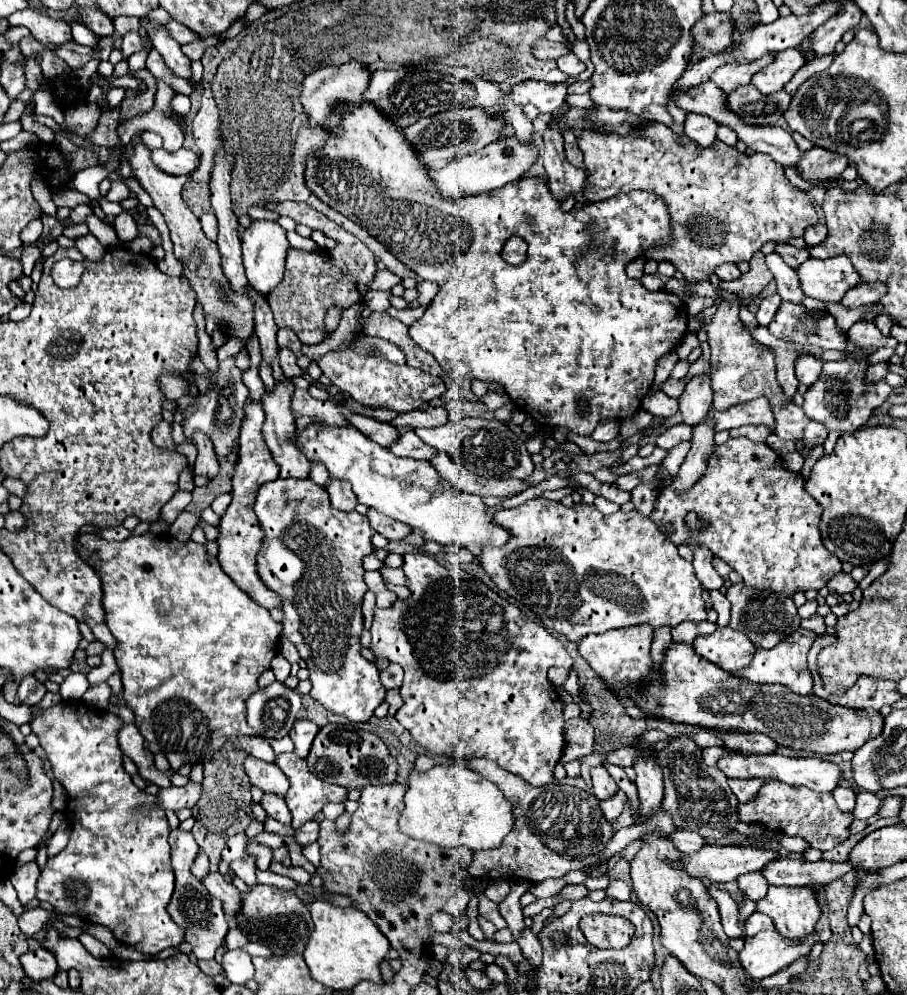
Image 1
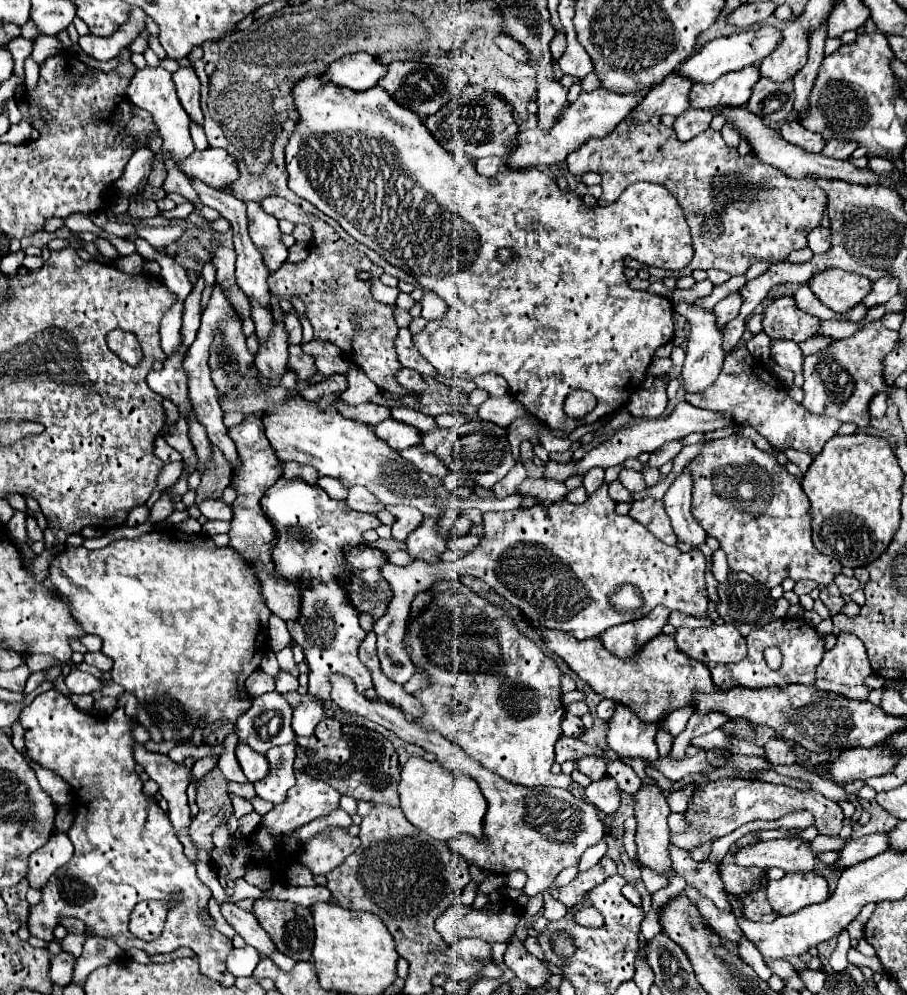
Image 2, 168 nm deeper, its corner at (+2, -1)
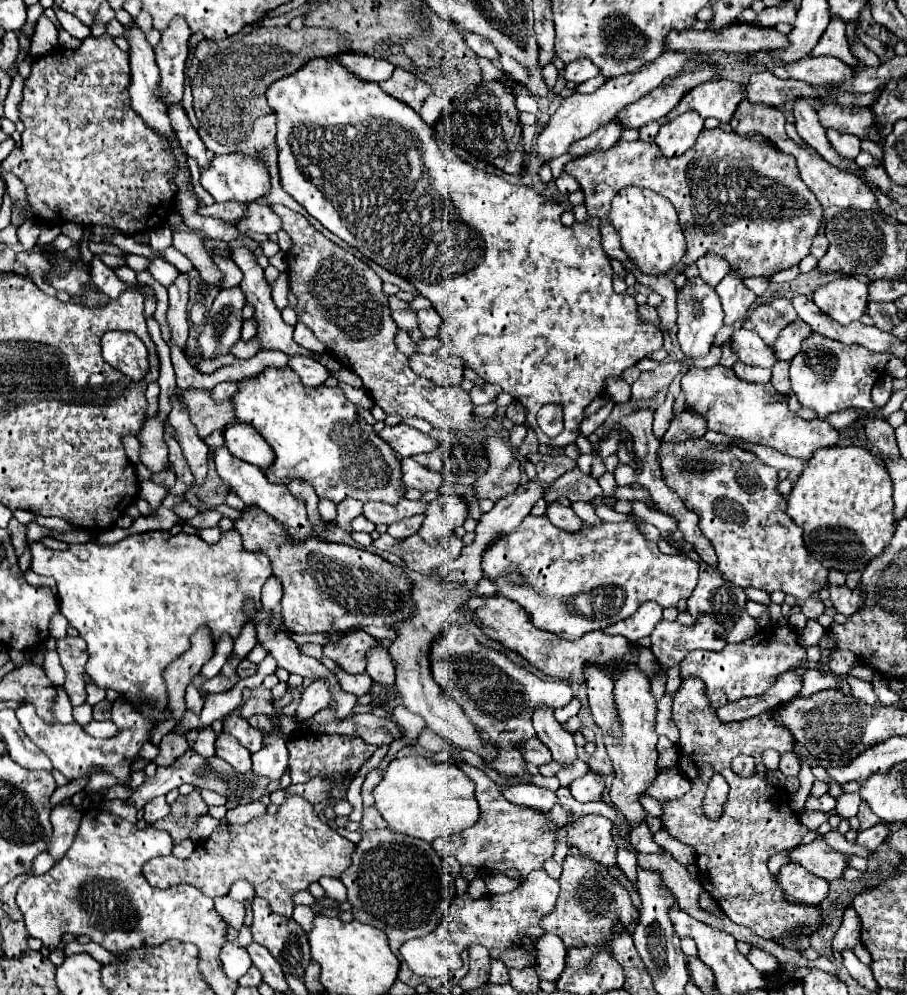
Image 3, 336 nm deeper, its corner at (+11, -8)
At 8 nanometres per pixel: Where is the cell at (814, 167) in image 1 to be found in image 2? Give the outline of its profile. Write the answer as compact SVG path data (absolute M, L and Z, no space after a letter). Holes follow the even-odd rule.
M831 139L821 153L823 153L825 157L833 157L833 159L849 159L851 153L853 153L857 147L859 147L859 145L857 145L855 141L849 141L849 139Z

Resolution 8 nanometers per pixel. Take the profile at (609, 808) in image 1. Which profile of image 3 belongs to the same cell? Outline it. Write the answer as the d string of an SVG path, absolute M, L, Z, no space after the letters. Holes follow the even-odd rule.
M588 772L584 778L578 778L570 784L570 792L578 802L598 802L606 790L604 778L600 774Z

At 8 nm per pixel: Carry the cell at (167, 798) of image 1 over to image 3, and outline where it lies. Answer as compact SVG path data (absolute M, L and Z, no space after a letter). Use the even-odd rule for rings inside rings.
M202 728L200 734L198 734L198 740L192 744L192 750L204 758L212 758L216 754L216 734L212 732L212 728Z

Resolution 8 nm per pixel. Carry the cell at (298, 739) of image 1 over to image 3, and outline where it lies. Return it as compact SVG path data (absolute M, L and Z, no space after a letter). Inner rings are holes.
M320 680L312 682L304 692L302 692L302 698L300 698L300 704L292 716L292 720L296 720L298 724L310 720L316 712L320 712L322 708L328 708L330 700L328 700L328 686Z

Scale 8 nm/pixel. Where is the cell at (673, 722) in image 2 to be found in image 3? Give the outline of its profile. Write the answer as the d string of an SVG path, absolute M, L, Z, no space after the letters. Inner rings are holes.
M770 624L746 642L726 644L724 652L692 652L692 656L680 664L680 676L700 678L706 684L706 698L710 702L710 708L716 710L744 696L762 696L768 688L774 686L780 674L794 670L804 658L806 648L798 644L796 630L792 626Z

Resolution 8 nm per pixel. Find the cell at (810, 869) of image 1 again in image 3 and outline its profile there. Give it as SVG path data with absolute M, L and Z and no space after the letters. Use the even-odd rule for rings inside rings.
M876 824L868 830L862 830L856 838L856 844L868 848L870 852L876 852L878 846L886 840L886 836L888 836L888 824Z

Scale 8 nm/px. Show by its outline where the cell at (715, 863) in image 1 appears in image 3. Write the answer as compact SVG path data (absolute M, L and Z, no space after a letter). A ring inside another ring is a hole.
M826 842L796 846L788 854L790 854L790 862L796 862L802 868L808 868L808 872L820 878L826 878L828 882L840 878L846 868L846 856L832 850Z

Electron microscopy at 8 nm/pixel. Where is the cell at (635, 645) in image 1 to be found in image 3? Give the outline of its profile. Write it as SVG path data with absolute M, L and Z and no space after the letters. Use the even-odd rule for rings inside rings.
M644 604L638 608L636 616L630 616L618 624L612 624L608 628L604 628L604 634L610 634L610 636L624 636L628 640L640 640L644 636L650 636L654 626L662 620L662 608L660 604Z

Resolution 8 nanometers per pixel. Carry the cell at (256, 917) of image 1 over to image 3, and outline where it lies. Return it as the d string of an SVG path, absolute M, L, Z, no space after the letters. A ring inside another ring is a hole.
M262 898L252 900L252 914L254 914L254 920L252 920L254 940L260 942L262 946L266 946L272 956L276 956L276 960L280 962L284 974L304 976L304 970L310 964L310 944L308 944L308 936L302 930L302 926L298 922L294 922L292 918L270 912L266 900L262 900Z

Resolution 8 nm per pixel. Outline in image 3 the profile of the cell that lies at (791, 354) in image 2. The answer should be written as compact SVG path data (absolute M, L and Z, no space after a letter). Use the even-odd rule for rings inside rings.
M744 328L736 330L732 334L732 348L738 352L740 360L748 366L760 366L760 368L770 368L778 362L776 352L764 344L764 340L760 336L756 336L756 332L748 332Z

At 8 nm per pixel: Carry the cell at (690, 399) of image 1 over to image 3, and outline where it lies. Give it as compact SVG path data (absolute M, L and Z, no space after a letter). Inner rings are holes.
M696 278L696 282L688 282L684 290L678 292L678 344L686 358L702 358L710 352L716 332L722 328L722 308L716 298L714 288L708 288L704 280Z

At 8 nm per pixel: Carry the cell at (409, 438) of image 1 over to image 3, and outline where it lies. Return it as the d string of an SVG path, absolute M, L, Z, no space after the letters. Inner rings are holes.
M402 458L402 474L406 488L416 488L420 492L438 490L442 484L442 476L438 472L430 472L412 458Z

